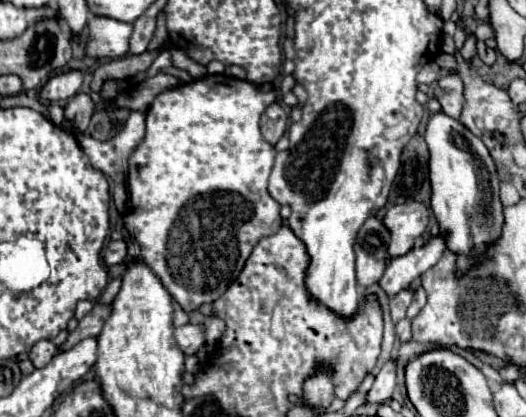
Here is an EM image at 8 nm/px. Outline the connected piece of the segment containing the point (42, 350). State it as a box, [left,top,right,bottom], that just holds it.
[29,339,57,367]

